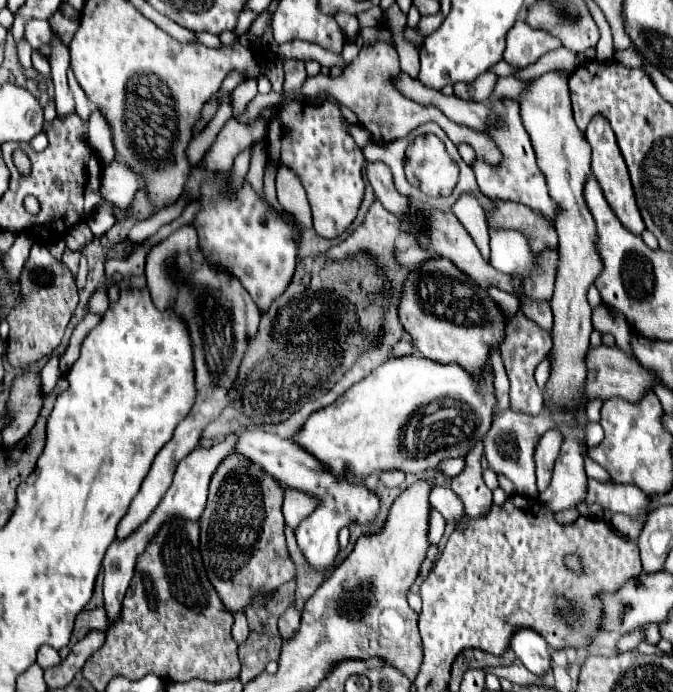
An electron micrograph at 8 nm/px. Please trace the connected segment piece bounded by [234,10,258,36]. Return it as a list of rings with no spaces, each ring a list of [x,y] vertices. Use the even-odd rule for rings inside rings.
[[[244,10],[242,14],[240,14],[240,18],[238,18],[238,28],[236,28],[236,36],[242,36],[242,34],[246,34],[248,30],[250,30],[250,26],[252,26],[252,22],[258,18],[258,12],[250,12],[250,10]]]

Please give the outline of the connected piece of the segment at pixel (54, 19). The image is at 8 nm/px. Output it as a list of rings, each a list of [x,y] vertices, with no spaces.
[[[56,10],[52,16],[50,16],[50,26],[54,30],[54,34],[68,46],[70,40],[72,40],[72,34],[78,30],[80,26],[80,20],[72,20],[72,18],[66,18],[60,10]]]

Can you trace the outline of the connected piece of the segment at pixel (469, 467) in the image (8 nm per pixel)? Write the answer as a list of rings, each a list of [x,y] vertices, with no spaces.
[[[479,440],[474,448],[466,455],[466,468],[452,478],[452,490],[462,500],[466,516],[480,518],[486,510],[492,506],[492,490],[482,480],[482,468],[480,460],[483,456],[482,440]]]

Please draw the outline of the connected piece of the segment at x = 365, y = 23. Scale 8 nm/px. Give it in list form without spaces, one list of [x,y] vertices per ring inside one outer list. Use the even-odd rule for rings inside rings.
[[[376,6],[376,8],[372,8],[372,10],[366,10],[366,12],[358,14],[356,18],[358,18],[358,22],[360,22],[362,28],[368,28],[368,26],[378,26],[378,24],[380,24],[380,22],[378,22],[378,16],[380,16],[380,22],[382,22],[384,12],[382,12],[380,6]]]

